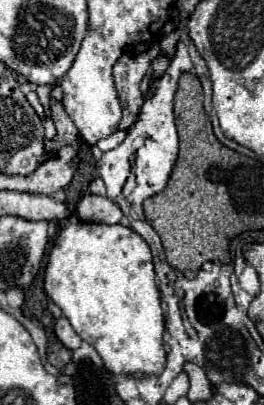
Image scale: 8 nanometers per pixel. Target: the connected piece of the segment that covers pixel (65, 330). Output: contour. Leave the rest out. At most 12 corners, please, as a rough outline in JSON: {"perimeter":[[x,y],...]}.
{"perimeter":[[62,316],[56,320],[56,336],[60,342],[76,350],[82,338],[70,322]]}

